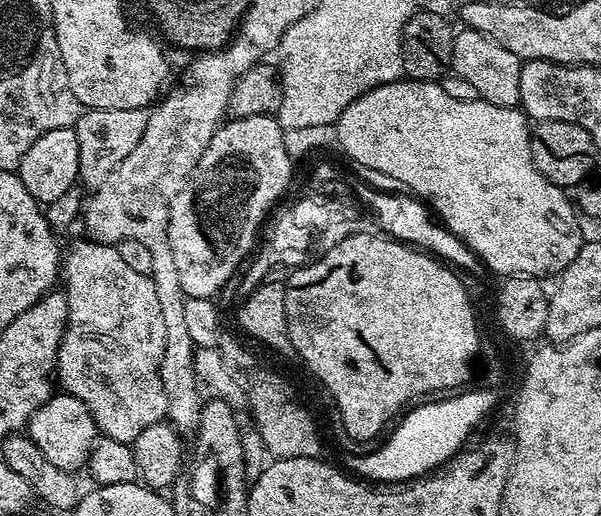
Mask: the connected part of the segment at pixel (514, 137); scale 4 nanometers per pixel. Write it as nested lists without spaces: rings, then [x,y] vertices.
[[[398,80],[391,84],[376,86],[374,90],[368,90],[361,94],[350,106],[341,113],[336,120],[338,147],[345,149],[345,154],[353,162],[374,170],[377,174],[386,174],[397,182],[406,186],[406,191],[412,192],[429,208],[430,211],[443,225],[470,247],[478,255],[490,271],[493,270],[500,276],[546,276],[554,270],[560,272],[579,256],[579,248],[583,245],[581,238],[581,222],[579,211],[562,187],[556,186],[551,180],[547,180],[533,163],[531,156],[531,122],[517,106],[496,106],[490,102],[482,102],[469,98],[456,98],[444,90],[444,85],[436,82],[414,82],[412,80]]]

